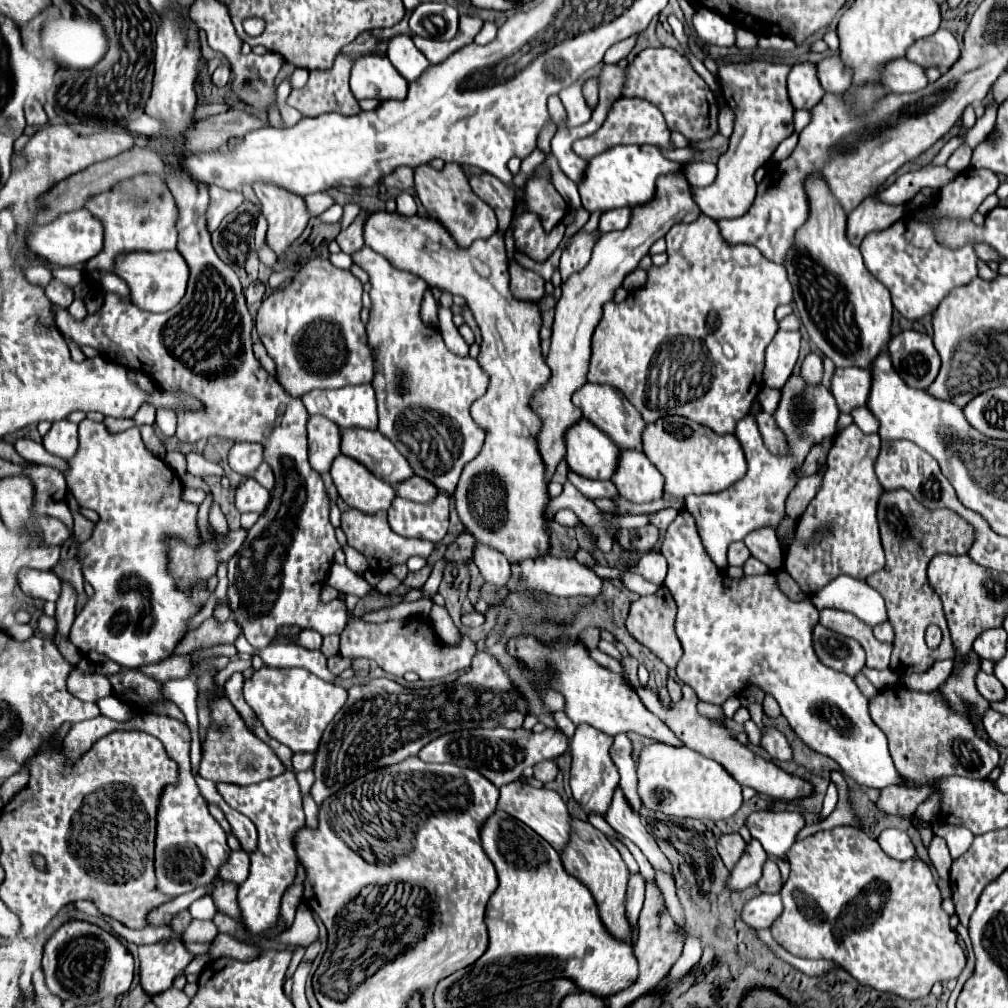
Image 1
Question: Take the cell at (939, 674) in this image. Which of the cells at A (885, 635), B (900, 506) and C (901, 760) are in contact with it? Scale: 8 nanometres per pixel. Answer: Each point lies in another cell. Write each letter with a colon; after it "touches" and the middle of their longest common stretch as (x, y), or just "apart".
A: apart
B: touches (929, 667)
C: touches (918, 690)

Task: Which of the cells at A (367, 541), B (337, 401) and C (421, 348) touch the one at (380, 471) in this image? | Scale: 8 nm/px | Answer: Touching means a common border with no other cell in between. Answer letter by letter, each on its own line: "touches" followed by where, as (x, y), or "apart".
A: apart
B: touches (358, 427)
C: touches (397, 450)

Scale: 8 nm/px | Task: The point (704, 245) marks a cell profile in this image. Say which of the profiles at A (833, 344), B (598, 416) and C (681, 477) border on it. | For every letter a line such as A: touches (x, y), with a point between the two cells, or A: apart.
A: touches (789, 282)
B: touches (622, 395)
C: touches (694, 421)

